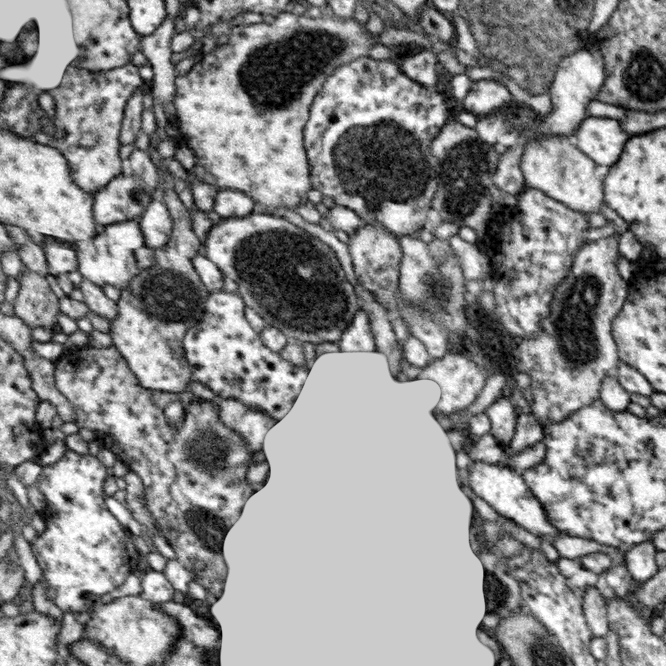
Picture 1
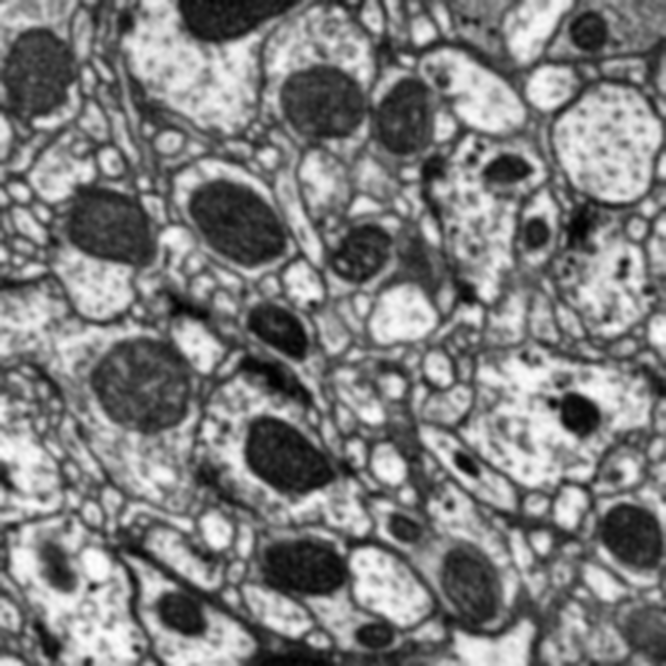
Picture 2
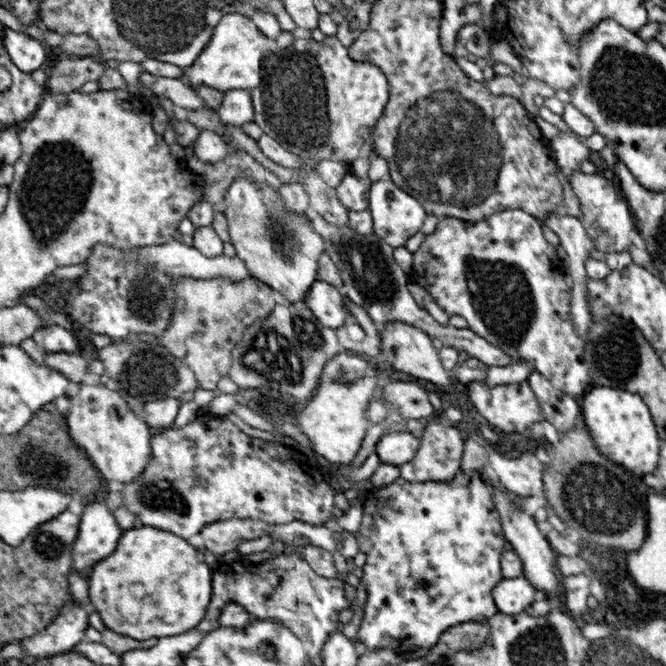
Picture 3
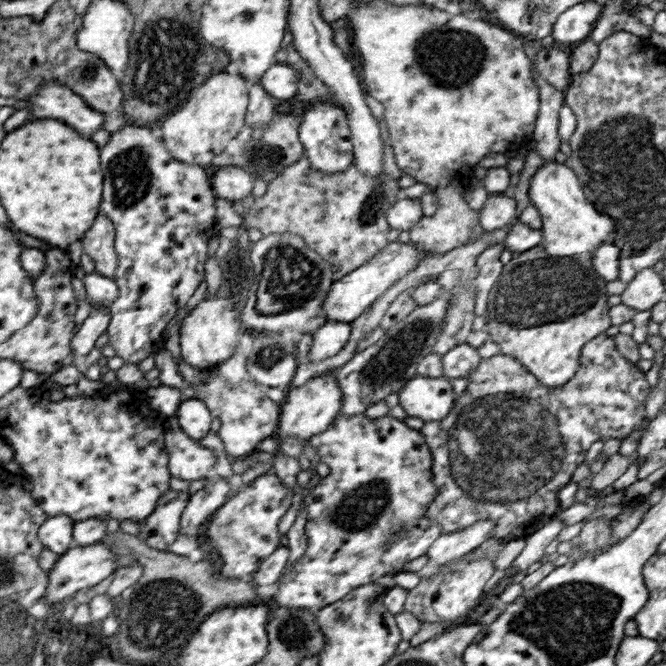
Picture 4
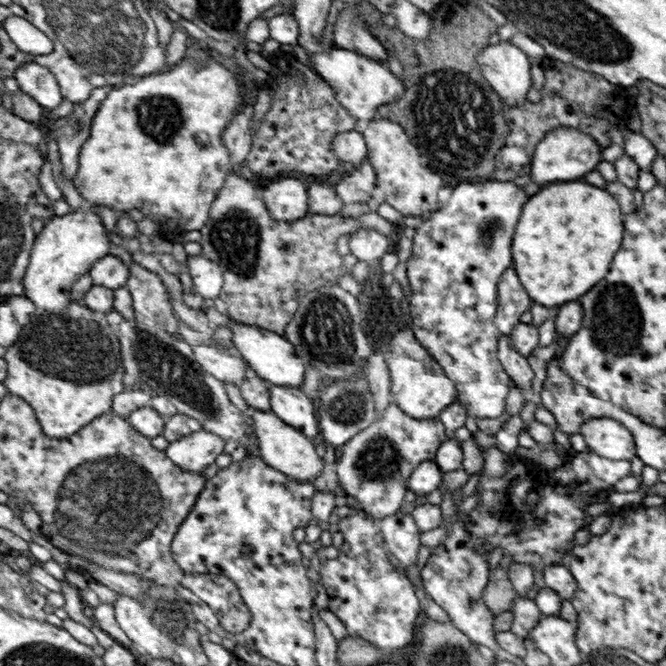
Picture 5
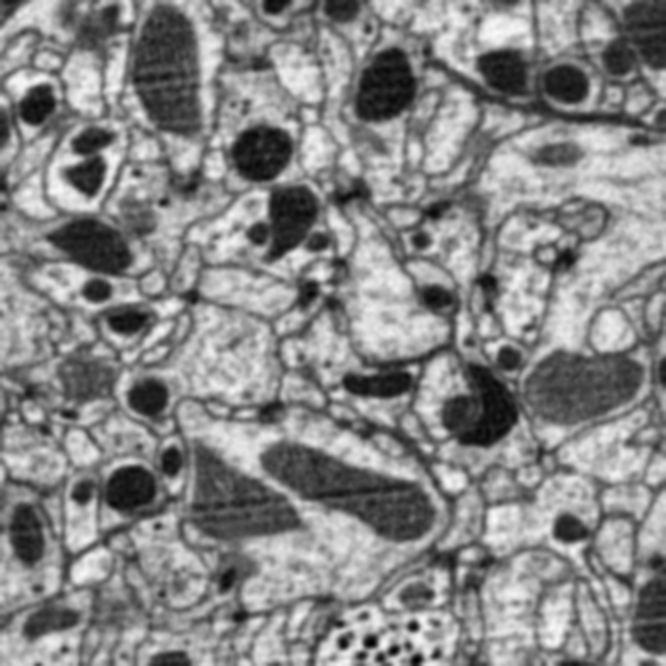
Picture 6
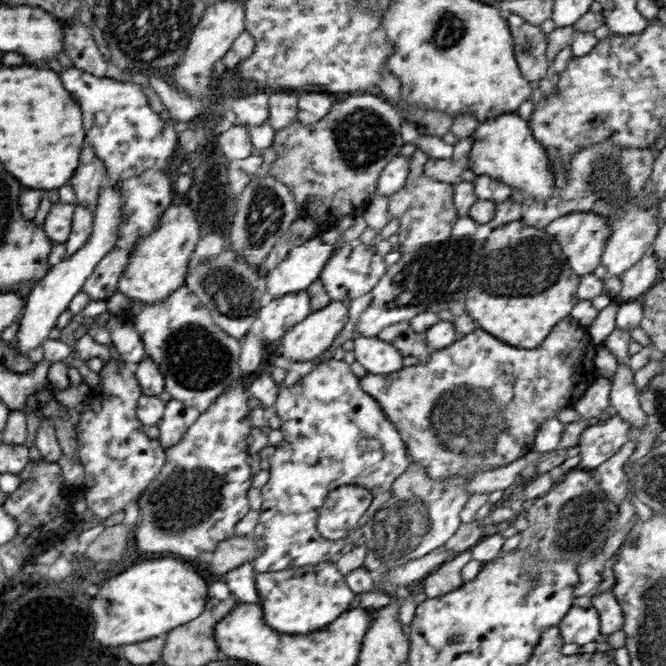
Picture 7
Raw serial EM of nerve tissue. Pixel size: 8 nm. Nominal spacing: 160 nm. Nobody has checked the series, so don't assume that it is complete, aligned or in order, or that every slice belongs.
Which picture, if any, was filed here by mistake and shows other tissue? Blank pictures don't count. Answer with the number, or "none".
6

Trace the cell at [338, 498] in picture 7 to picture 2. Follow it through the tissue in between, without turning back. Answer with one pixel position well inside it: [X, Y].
[140, 407]

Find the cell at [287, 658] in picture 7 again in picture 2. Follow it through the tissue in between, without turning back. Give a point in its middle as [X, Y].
[191, 636]

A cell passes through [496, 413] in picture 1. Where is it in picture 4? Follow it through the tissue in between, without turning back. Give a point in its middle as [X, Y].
[193, 416]

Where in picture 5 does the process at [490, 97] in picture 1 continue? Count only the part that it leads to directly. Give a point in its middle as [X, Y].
[361, 85]

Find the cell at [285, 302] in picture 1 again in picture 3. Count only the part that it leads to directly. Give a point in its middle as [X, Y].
[280, 250]

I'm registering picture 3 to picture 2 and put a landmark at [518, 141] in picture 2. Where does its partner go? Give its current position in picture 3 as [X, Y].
[161, 493]

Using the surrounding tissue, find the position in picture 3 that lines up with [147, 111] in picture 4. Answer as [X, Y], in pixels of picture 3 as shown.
[90, 485]

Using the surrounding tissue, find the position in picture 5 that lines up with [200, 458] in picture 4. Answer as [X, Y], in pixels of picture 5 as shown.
[413, 517]

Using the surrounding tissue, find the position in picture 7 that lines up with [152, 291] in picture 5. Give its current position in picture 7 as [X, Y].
[441, 204]

